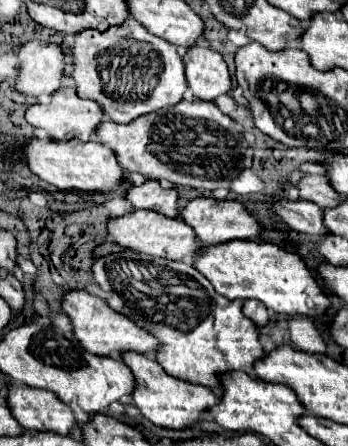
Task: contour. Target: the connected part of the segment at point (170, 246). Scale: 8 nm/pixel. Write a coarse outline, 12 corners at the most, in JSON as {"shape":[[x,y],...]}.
{"shape":[[149,210],[109,218],[107,236],[159,258],[193,258],[195,234]]}

